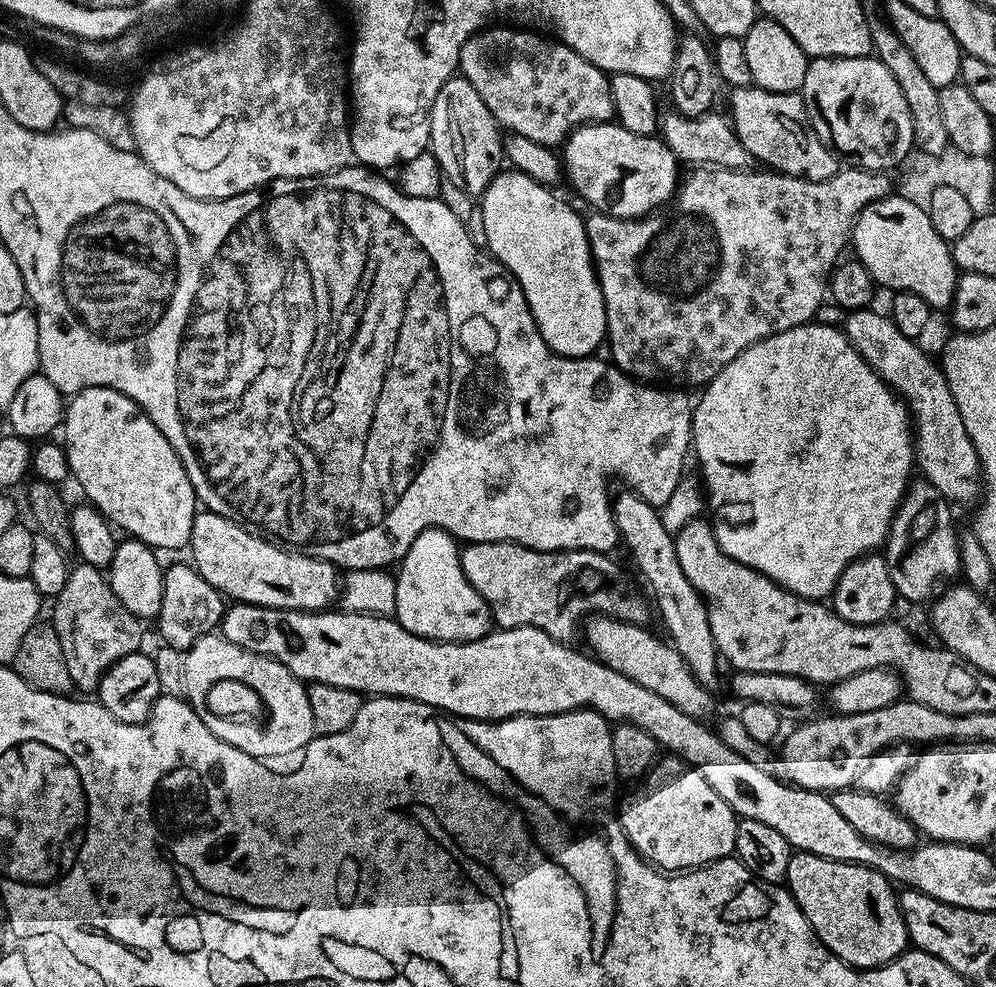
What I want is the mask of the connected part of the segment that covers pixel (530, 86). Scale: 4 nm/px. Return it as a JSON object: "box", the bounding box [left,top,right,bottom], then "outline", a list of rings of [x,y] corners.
{"box":[458,26,613,150],"outline":[[[496,26],[485,27],[465,42],[458,72],[478,90],[486,110],[505,133],[522,135],[552,150],[563,145],[575,128],[613,119],[609,77],[601,68],[559,39],[547,40],[520,28],[492,27]]]}

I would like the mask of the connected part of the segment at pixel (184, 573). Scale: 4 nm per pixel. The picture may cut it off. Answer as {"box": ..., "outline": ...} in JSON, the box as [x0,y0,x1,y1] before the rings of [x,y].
{"box":[158,563,225,648],"outline":[[[191,563],[167,565],[164,568],[162,606],[158,617],[160,636],[164,639],[161,641],[169,648],[189,648],[196,639],[219,629],[225,607],[225,597],[217,588],[210,586],[210,582],[206,582],[206,578],[202,578]]]}

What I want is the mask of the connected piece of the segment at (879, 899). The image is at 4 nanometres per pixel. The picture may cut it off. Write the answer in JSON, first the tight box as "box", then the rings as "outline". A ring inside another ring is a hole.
{"box":[786,850,909,968],"outline":[[[796,850],[786,870],[786,887],[816,937],[850,967],[880,968],[909,951],[897,889],[878,870]]]}

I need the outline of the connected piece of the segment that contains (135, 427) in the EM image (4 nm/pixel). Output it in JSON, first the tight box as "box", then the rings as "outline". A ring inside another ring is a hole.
{"box":[62,388,198,549],"outline":[[[84,388],[81,392],[75,393],[67,401],[64,419],[62,421],[62,443],[68,449],[68,466],[71,475],[76,476],[78,483],[84,487],[84,492],[92,507],[98,509],[117,529],[125,528],[129,537],[141,540],[144,544],[151,544],[153,549],[160,548],[180,548],[189,543],[192,538],[192,527],[194,526],[194,518],[198,511],[198,501],[196,491],[190,482],[190,478],[186,474],[186,470],[182,466],[182,462],[178,458],[178,454],[174,450],[174,446],[170,446],[170,442],[166,442],[166,438],[162,434],[162,430],[158,430],[158,426],[154,426],[154,422],[144,411],[133,402],[130,398],[126,398],[126,394],[122,394],[113,388]]]}

